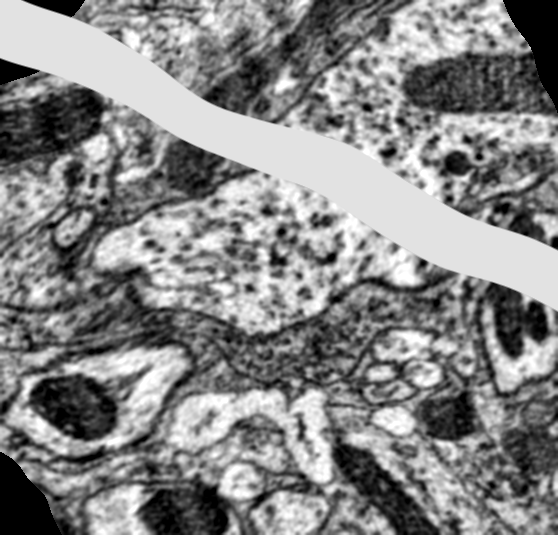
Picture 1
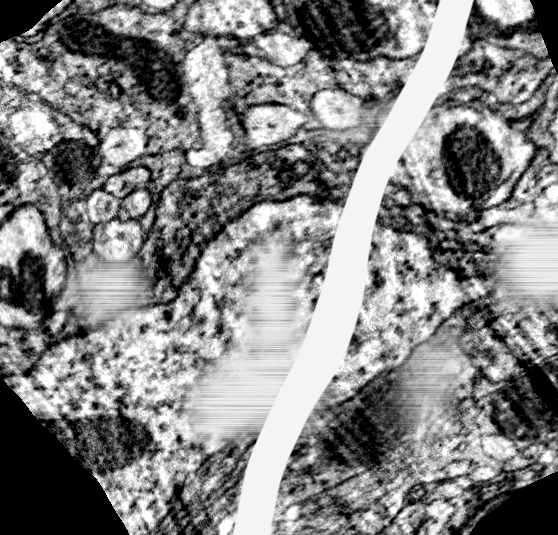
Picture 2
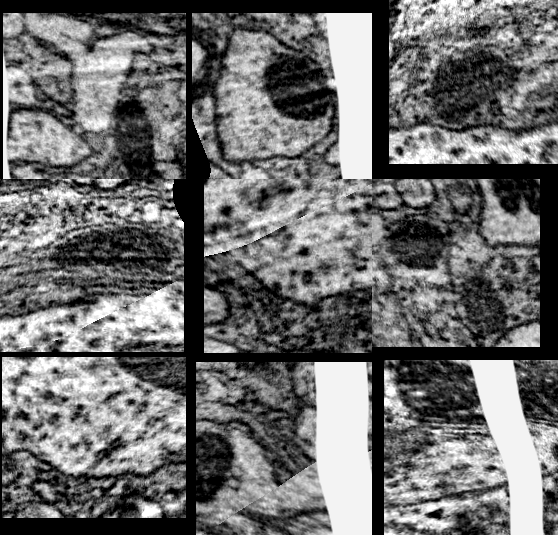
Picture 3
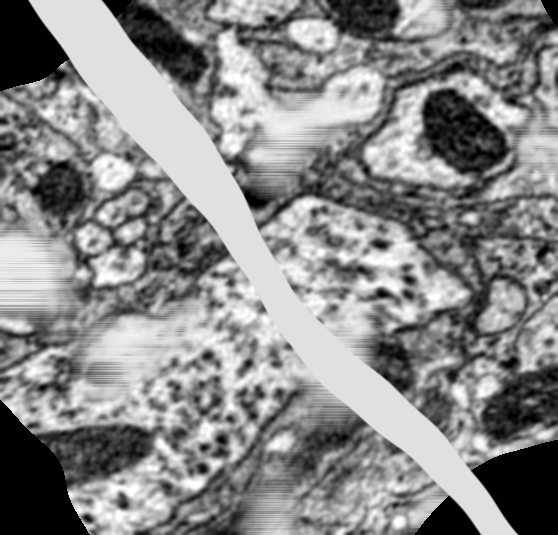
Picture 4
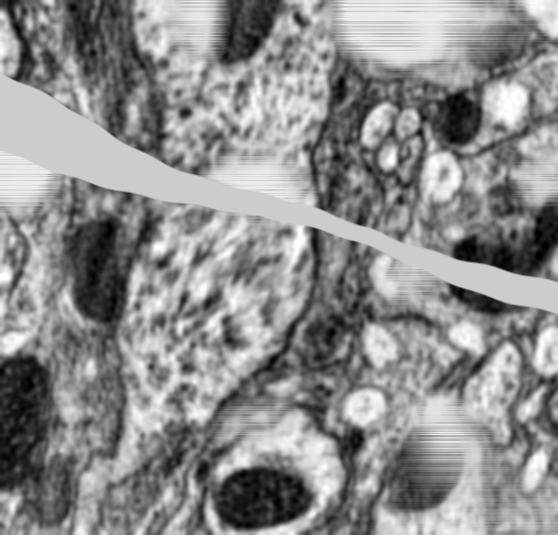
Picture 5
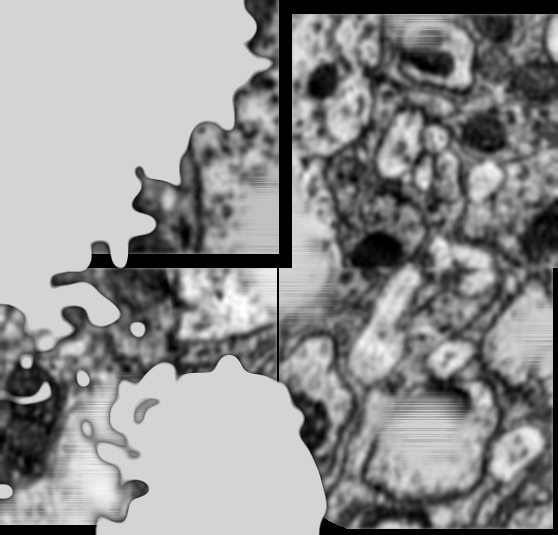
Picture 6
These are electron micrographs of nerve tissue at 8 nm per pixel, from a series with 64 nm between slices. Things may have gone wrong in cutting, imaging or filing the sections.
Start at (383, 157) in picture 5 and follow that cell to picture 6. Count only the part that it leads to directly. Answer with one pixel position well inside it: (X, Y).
(424, 171)

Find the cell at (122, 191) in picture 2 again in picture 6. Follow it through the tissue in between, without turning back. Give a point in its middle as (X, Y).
(447, 187)

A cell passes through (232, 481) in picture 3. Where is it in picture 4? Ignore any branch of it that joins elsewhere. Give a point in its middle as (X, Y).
(459, 128)

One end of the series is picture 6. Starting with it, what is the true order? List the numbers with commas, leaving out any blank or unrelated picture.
6, 4, 1, 3, 2, 5

